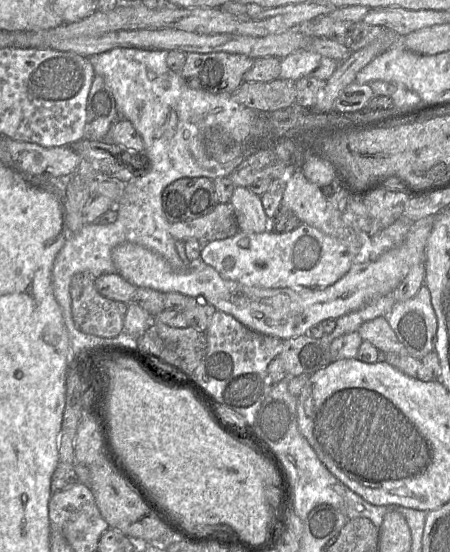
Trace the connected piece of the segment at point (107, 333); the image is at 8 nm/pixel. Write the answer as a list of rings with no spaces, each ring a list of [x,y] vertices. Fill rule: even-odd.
[[[88,271],[76,273],[72,277],[70,295],[73,320],[77,328],[83,333],[102,338],[117,337],[123,332],[123,323],[128,304],[102,296],[95,287],[95,279],[96,276]]]

